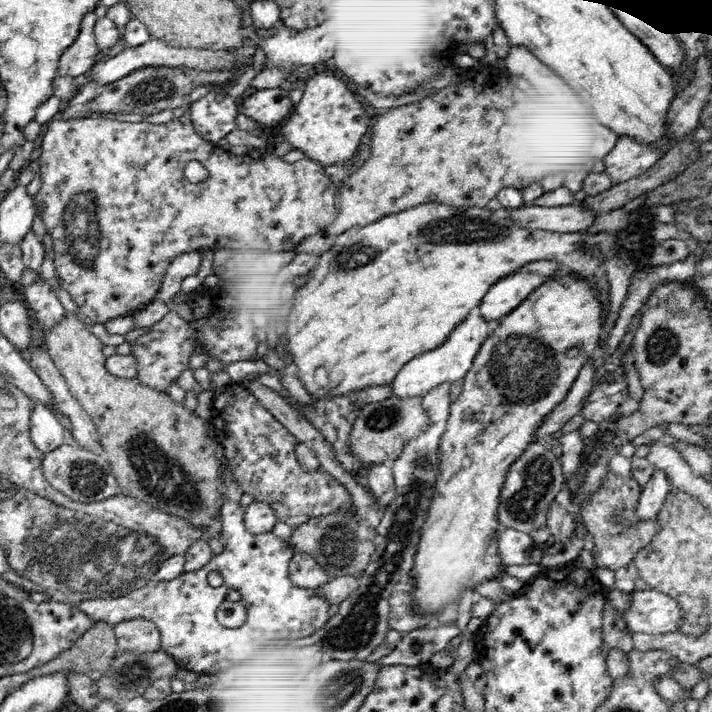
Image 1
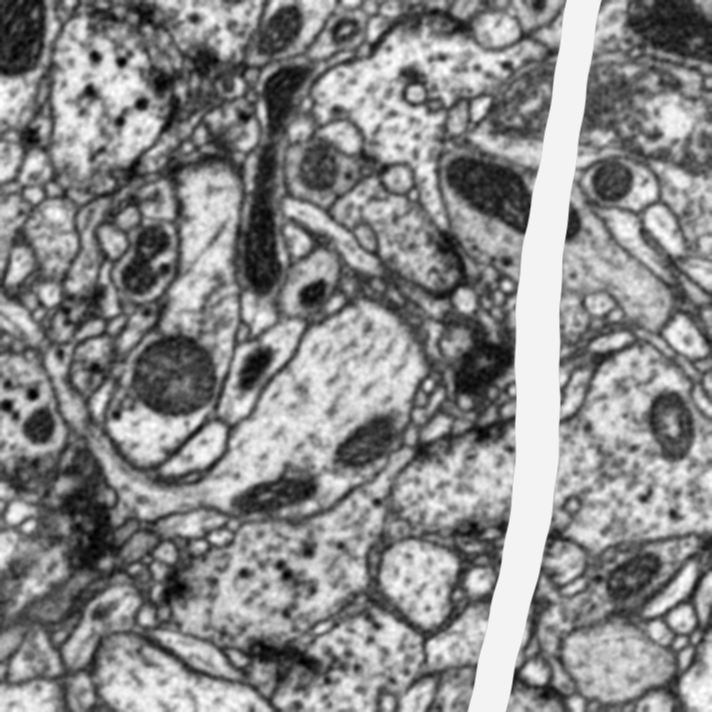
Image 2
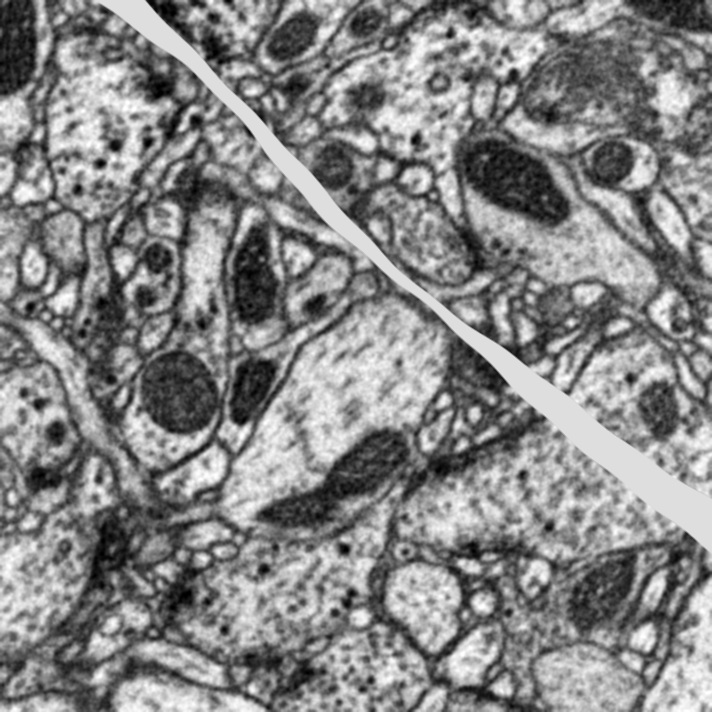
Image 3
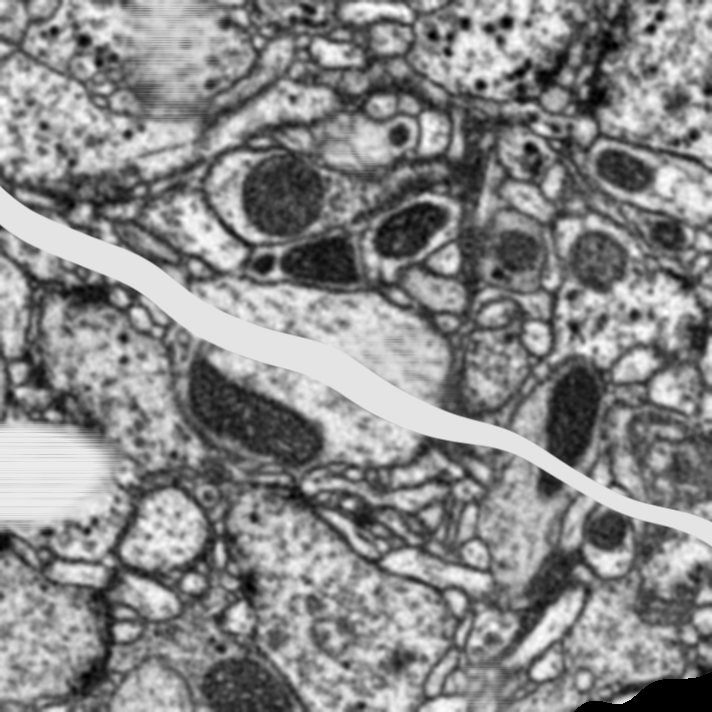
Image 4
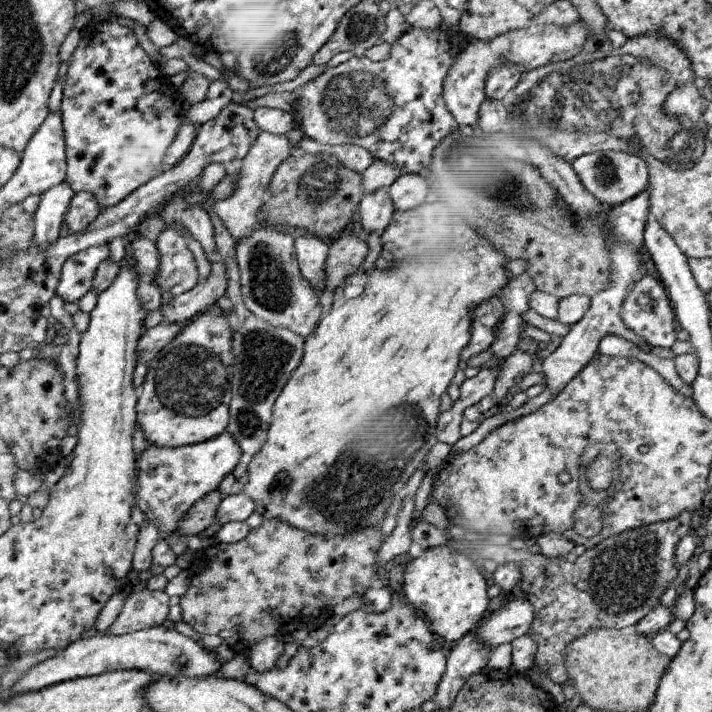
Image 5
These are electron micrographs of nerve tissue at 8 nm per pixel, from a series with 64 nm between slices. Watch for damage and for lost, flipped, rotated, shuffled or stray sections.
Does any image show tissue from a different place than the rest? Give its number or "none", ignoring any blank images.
none

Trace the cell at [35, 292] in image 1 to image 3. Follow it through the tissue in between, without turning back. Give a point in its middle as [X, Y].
[669, 312]

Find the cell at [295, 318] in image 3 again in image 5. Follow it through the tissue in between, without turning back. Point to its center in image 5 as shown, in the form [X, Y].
[346, 257]

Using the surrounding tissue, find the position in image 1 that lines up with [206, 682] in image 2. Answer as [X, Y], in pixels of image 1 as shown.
[556, 63]

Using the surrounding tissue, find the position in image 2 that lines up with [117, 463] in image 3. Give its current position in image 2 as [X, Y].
[106, 452]

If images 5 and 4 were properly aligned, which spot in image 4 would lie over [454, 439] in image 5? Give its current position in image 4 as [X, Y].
[306, 491]

